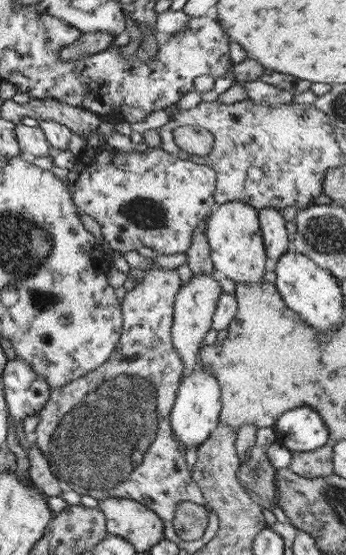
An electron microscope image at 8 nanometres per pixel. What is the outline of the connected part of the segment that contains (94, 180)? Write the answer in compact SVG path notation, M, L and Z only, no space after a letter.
M113 148L85 150L76 159L66 175L65 186L70 192L76 212L92 217L99 225L102 238L111 250L125 252L150 247L154 254L185 253L191 243L192 233L198 224L205 222L211 213L215 174L212 169L192 161L184 161L160 148L145 152L120 154Z

